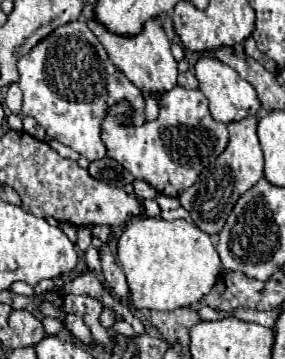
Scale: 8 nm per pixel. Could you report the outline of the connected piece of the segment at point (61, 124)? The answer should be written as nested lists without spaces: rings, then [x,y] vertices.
[[[82,20],[62,24],[48,38],[40,40],[18,60],[18,72],[18,84],[24,92],[22,114],[34,116],[40,126],[48,128],[50,138],[70,146],[90,162],[106,156],[104,142],[100,140],[100,116],[116,100],[130,100],[134,106],[132,124],[144,124],[144,96],[140,88],[110,62],[104,46]]]

